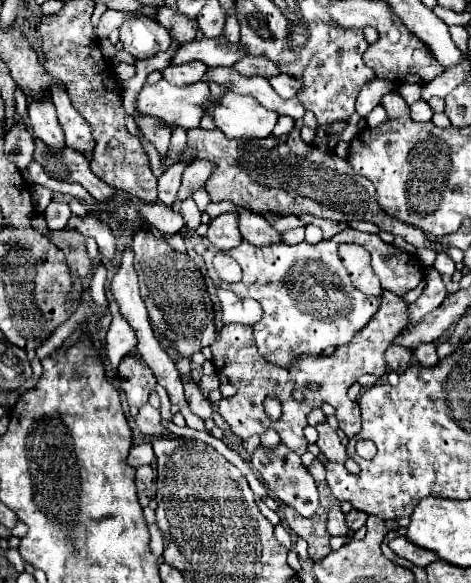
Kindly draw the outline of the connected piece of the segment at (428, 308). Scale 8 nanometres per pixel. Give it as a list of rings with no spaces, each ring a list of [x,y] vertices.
[[[430,269],[428,283],[426,283],[422,295],[418,297],[416,303],[408,305],[408,325],[406,327],[410,329],[416,323],[420,323],[428,313],[432,313],[434,309],[438,309],[446,297],[448,297],[448,291],[446,291],[446,285],[444,285],[440,273],[436,273],[434,269]]]

